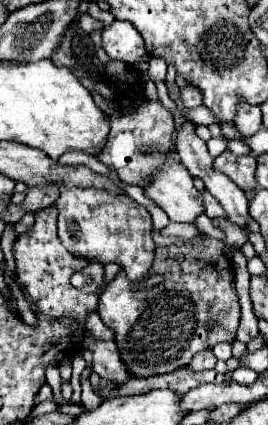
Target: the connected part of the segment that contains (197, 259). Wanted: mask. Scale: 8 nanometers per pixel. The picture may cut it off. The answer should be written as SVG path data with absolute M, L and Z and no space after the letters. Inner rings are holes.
M214 219L214 223L226 233L226 243L218 239L210 239L208 235L202 235L198 241L182 241L182 245L172 247L158 247L156 259L152 265L150 275L162 275L164 281L158 287L146 289L146 291L134 291L134 283L120 271L112 283L106 285L106 289L100 295L98 303L98 315L104 321L108 329L114 331L114 341L118 345L122 363L128 367L128 373L132 377L152 377L152 375L164 375L172 373L176 369L182 369L190 363L190 359L204 349L212 349L216 343L232 343L236 339L236 327L240 323L240 303L236 297L236 291L232 287L232 261L230 261L230 249L242 247L248 241L248 235L242 227L236 227L234 223L228 223L224 219ZM208 319L216 319L218 325L214 329L208 327Z

